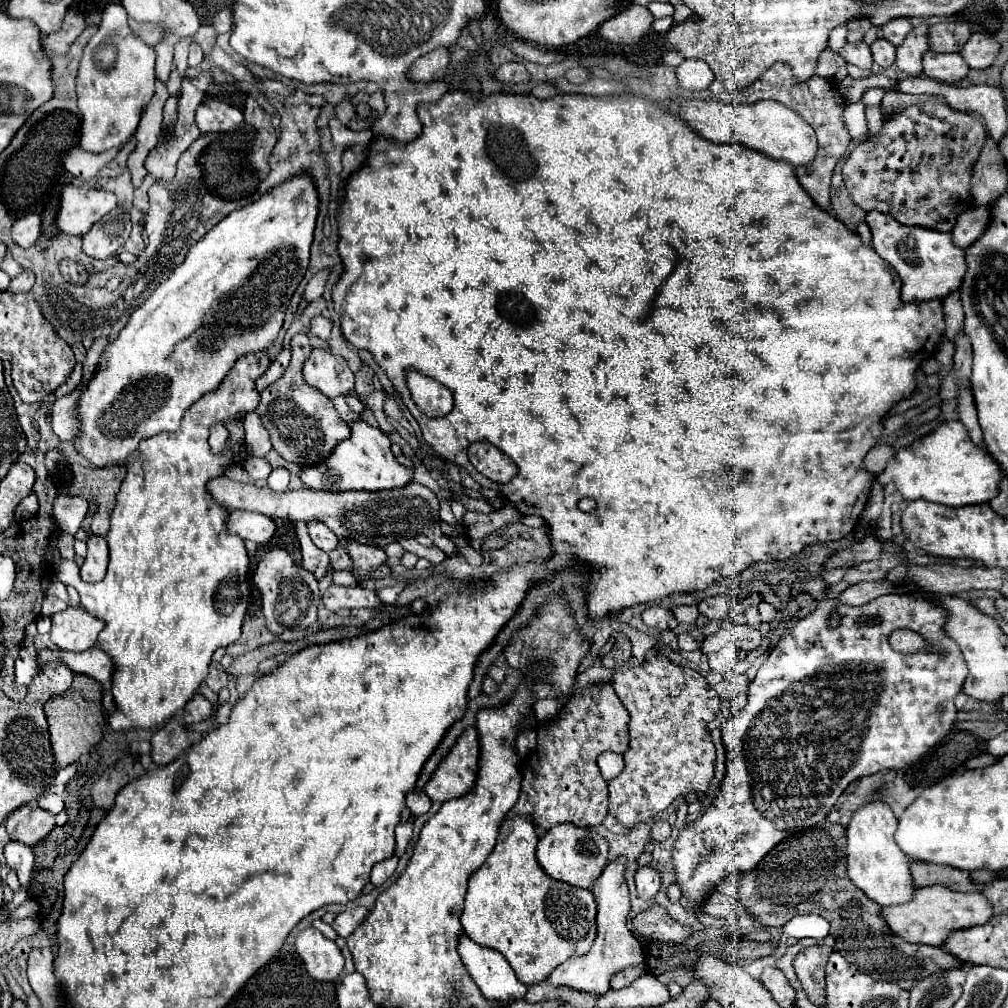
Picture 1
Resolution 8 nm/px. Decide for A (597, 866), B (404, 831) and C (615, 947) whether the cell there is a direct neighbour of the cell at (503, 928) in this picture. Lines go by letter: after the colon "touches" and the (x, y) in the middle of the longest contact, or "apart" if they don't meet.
A: touches (550, 876)
B: apart
C: touches (593, 941)

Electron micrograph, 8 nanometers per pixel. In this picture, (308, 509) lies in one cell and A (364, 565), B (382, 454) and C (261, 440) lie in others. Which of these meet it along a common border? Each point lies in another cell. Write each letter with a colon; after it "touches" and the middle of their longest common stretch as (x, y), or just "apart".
A: touches (368, 544)
B: touches (356, 489)
C: apart

